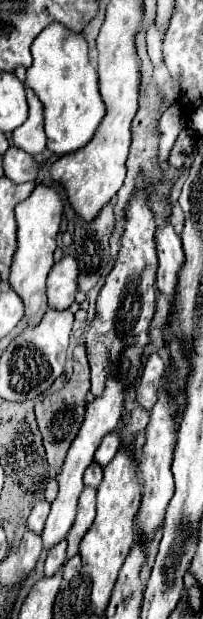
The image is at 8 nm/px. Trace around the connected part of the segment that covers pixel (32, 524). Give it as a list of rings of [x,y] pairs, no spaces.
[[[39,502],[39,504],[35,504],[35,508],[31,510],[31,514],[29,514],[29,518],[27,518],[27,528],[29,530],[33,530],[35,534],[41,534],[43,532],[43,526],[45,526],[45,520],[47,520],[47,516],[49,516],[49,502]]]

